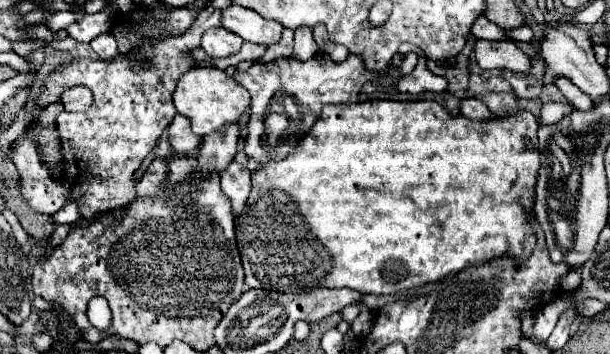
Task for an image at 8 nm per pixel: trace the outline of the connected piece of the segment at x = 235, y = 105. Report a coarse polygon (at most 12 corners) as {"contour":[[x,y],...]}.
{"contour":[[196,67],[172,95],[200,137],[238,123],[250,95],[218,67]]}

